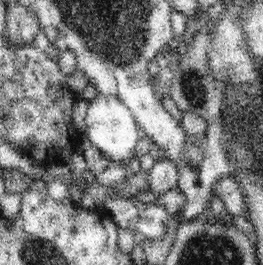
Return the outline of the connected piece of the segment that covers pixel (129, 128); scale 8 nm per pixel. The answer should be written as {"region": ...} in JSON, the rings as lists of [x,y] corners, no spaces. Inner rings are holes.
{"region":[[[99,94],[88,102],[86,112],[86,133],[91,143],[101,150],[101,153],[112,161],[127,162],[133,155],[137,141],[139,141],[139,126],[133,112],[117,96]]]}

